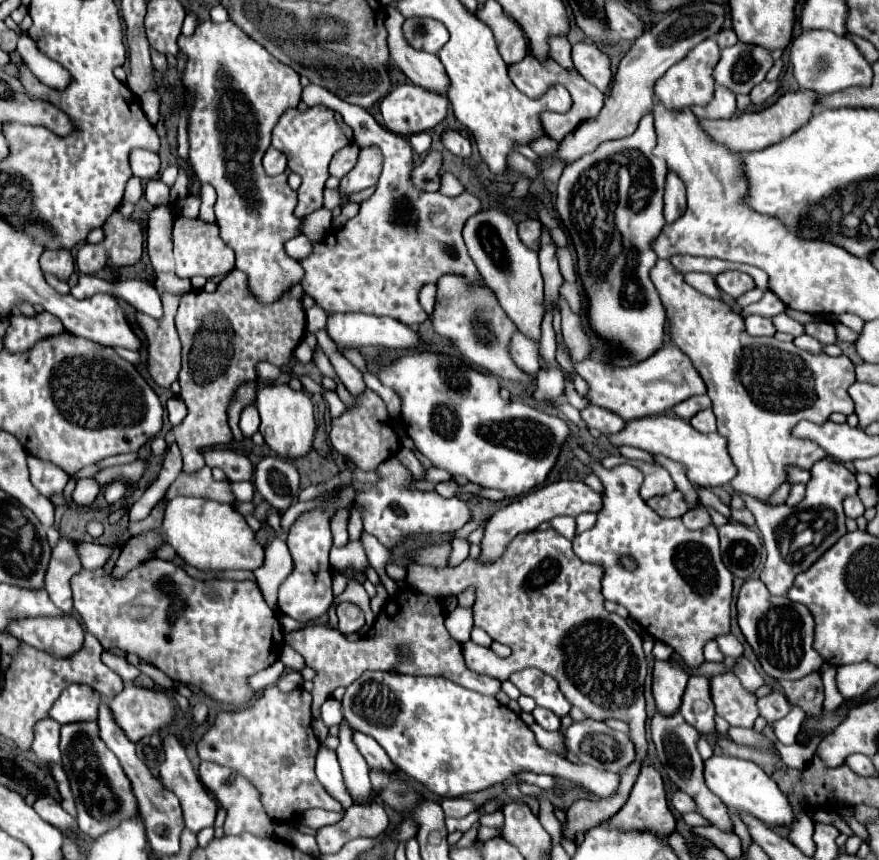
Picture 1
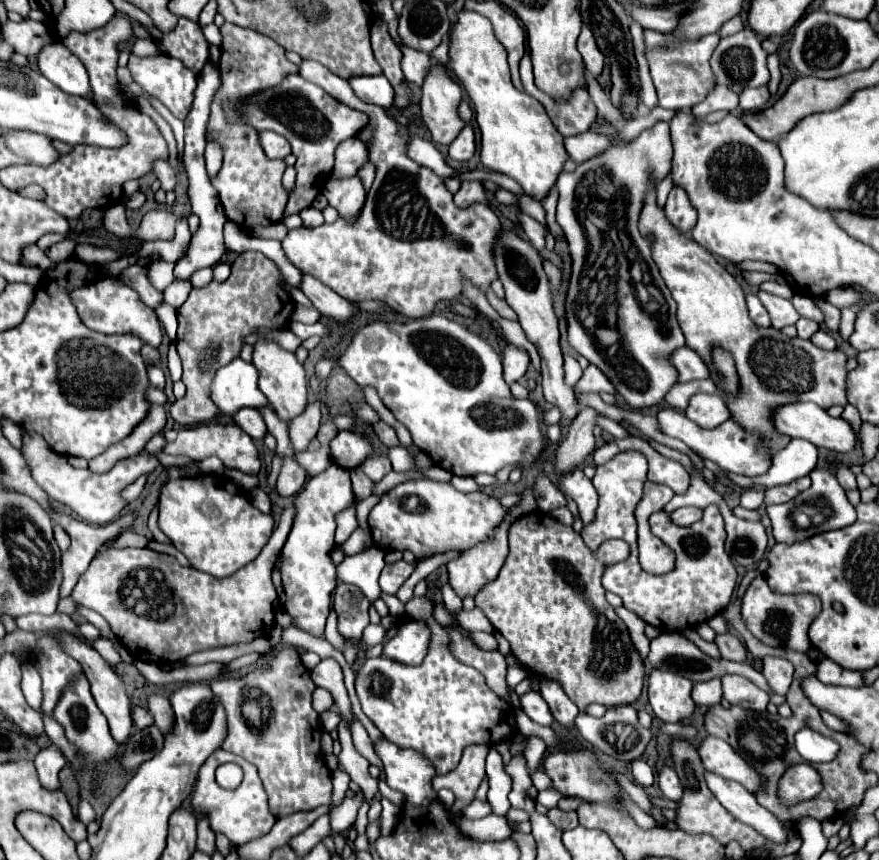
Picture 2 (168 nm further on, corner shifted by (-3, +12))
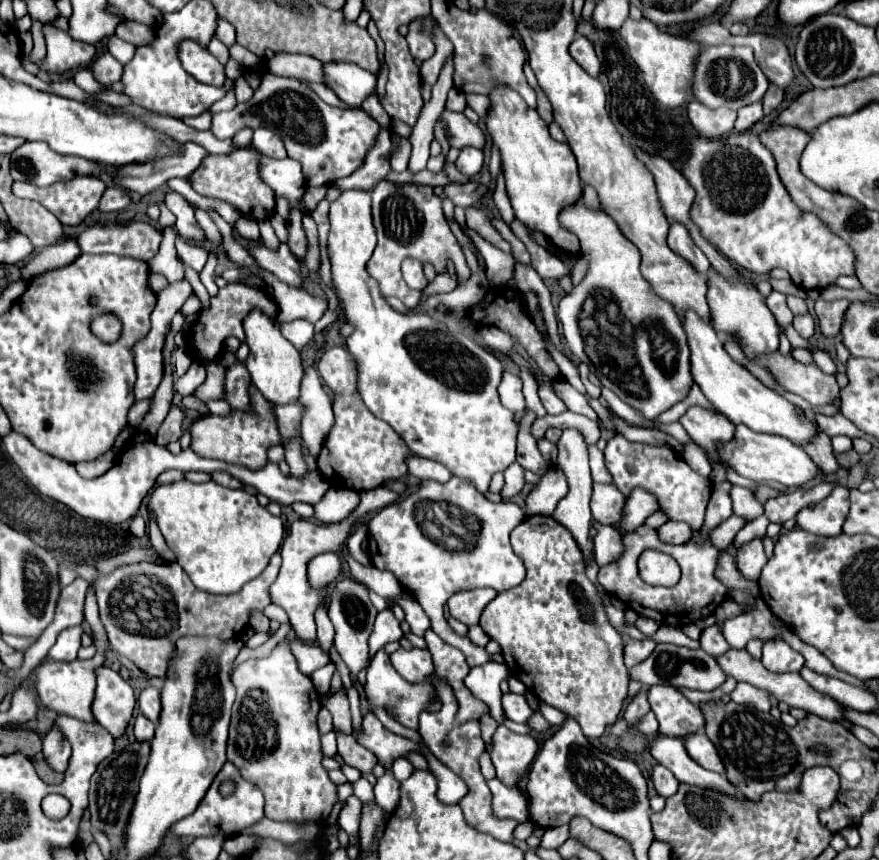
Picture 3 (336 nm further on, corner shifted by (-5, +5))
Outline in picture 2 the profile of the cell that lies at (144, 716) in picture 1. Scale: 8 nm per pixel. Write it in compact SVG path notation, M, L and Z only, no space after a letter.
M140 707L132 709L132 719L134 719L134 723L136 723L138 729L144 729L144 727L152 725L152 715L146 709L140 709Z

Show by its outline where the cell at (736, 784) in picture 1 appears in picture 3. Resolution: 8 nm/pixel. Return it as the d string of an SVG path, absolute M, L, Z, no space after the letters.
M698 732L698 734L692 734L686 738L686 750L688 754L700 764L704 766L706 770L712 770L712 772L718 772L718 774L726 774L724 772L724 762L716 750L716 746L712 746L712 742L708 740L708 736L704 732Z

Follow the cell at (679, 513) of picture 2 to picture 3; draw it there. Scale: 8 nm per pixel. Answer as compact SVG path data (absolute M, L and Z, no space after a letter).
M666 522L664 526L658 528L658 534L664 542L670 542L670 544L684 544L692 538L692 526L688 526L686 522Z

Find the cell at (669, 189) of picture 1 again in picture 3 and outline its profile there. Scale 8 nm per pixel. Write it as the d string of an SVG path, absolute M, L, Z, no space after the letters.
M672 222L672 224L670 224L668 246L670 246L676 254L684 256L700 274L708 272L710 260L708 260L706 254L694 244L694 240L692 240L692 236L690 236L690 232L688 232L688 228L686 228L684 224L680 224L680 222Z

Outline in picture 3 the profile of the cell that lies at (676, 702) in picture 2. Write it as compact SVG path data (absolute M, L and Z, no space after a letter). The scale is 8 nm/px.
M658 684L648 690L648 702L660 722L660 734L682 738L704 728L702 712L682 692L668 684Z

